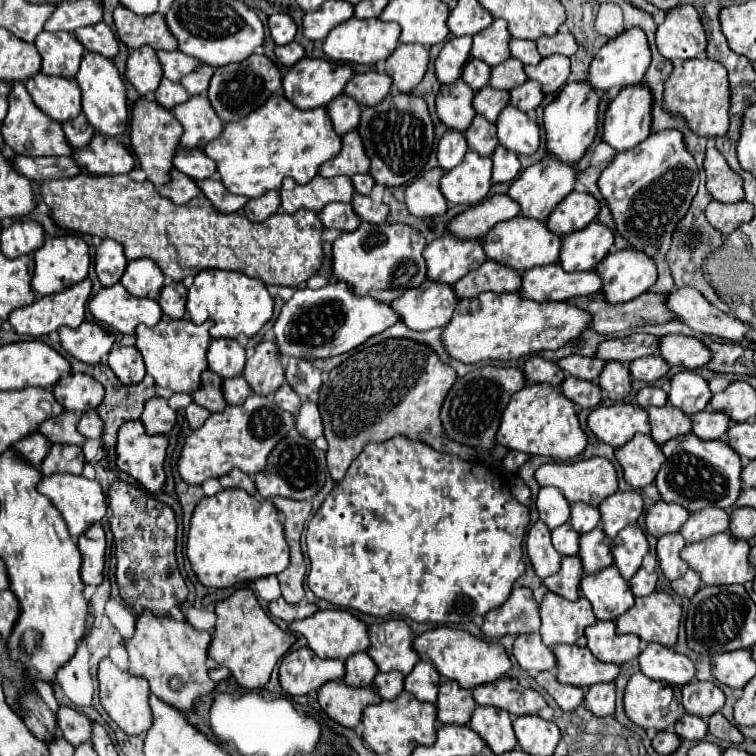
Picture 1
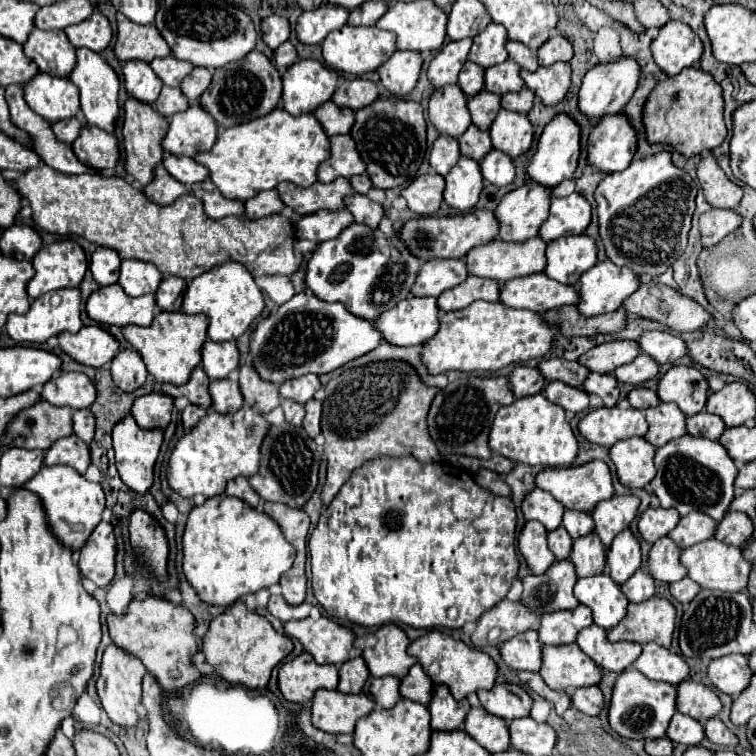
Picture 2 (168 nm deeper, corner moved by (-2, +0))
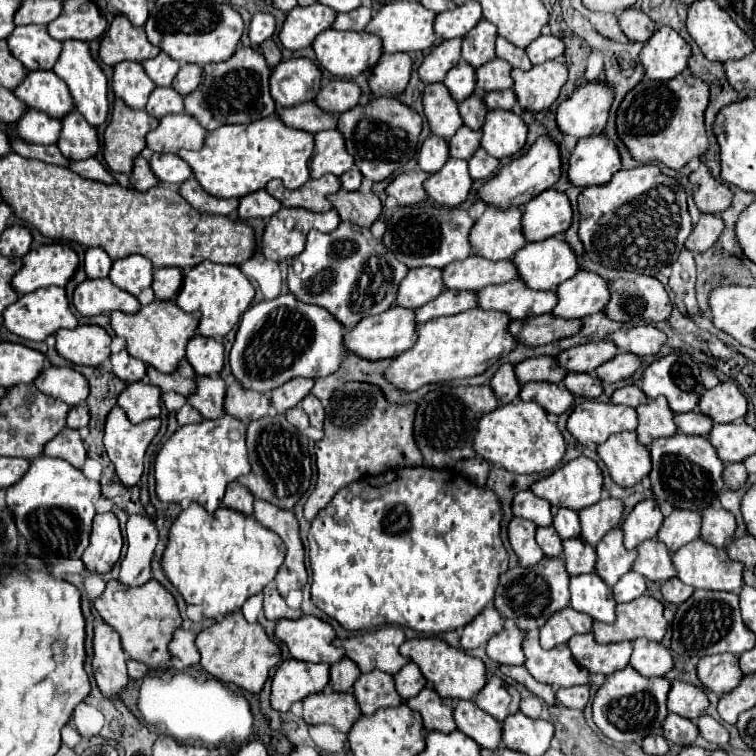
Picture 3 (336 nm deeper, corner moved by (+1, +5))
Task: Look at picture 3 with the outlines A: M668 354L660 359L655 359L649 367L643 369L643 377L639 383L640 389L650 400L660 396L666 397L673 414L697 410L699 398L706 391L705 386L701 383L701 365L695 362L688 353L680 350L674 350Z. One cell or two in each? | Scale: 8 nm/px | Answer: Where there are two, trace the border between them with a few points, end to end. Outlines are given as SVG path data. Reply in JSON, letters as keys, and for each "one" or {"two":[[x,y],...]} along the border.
{"A":"one"}

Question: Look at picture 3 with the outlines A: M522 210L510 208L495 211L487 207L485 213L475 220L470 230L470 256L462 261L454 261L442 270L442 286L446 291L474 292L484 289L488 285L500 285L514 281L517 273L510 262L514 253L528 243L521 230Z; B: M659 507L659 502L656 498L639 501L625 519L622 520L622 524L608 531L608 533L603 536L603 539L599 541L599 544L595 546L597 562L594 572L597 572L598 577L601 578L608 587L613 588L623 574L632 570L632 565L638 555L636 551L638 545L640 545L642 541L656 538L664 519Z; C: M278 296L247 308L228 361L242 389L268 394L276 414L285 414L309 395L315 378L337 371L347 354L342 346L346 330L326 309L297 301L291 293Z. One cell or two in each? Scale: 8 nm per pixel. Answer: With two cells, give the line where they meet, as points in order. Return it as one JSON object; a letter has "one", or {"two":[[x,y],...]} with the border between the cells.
{"A":{"two":[[470,256],[480,256],[488,260],[509,260]]},"B":{"two":[[620,526],[622,543],[629,549],[635,549]]},"C":{"two":[[313,379],[310,377],[295,377],[287,380],[279,387],[275,387],[268,394]]}}

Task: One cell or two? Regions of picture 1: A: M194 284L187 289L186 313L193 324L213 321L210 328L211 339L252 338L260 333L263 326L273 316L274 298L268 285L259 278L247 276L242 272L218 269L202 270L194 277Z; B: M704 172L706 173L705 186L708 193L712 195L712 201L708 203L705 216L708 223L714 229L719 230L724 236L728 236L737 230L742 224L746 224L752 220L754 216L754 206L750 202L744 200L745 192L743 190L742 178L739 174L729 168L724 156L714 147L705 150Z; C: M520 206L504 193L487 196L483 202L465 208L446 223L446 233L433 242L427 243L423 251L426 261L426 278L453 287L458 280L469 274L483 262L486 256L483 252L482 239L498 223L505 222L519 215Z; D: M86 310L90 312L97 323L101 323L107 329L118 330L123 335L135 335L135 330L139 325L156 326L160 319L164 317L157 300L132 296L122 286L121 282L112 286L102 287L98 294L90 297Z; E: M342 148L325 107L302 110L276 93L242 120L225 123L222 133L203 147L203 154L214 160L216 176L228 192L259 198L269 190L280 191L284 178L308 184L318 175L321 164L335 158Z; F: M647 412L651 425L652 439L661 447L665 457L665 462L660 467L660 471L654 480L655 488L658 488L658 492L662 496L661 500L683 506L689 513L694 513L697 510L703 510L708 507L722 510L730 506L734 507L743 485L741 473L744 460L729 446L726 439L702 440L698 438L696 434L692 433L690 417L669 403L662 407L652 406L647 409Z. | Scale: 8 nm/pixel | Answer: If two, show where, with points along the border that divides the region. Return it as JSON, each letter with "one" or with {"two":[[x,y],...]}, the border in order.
{"A":"one","B":{"two":[[713,199],[722,202],[734,202],[742,199]]},"C":{"two":[[446,233],[462,239],[481,239]]},"D":"one","E":"one","F":{"two":[[691,433],[673,437],[660,446]]}}

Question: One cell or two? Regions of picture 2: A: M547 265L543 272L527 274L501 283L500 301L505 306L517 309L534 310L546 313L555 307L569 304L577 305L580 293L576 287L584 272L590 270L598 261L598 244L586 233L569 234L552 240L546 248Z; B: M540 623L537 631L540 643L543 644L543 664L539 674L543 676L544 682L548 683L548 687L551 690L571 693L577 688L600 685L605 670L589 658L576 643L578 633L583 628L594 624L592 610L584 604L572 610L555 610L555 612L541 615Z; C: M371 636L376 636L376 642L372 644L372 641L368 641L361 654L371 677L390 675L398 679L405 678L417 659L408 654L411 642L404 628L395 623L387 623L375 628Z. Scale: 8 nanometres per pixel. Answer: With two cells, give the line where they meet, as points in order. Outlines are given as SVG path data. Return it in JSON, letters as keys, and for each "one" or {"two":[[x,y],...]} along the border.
{"A":{"two":[[542,272],[562,283],[575,286]]},"B":{"two":[[575,643],[559,644],[543,645]]},"C":"one"}

